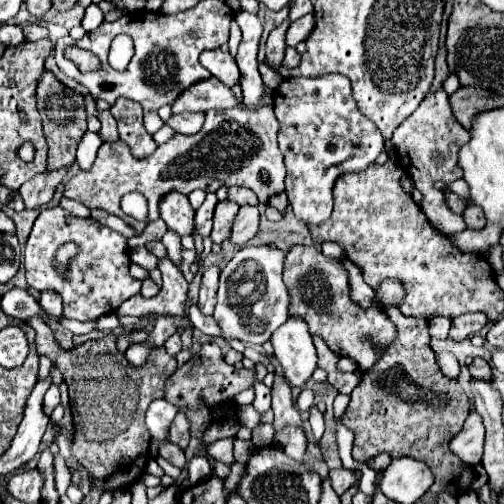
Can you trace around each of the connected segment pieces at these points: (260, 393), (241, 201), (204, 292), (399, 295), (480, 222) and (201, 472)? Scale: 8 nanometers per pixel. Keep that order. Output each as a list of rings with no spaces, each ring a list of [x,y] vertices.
[[[256,380],[254,390],[256,390],[256,398],[254,398],[254,402],[252,402],[254,408],[256,408],[258,412],[270,410],[270,388],[266,388],[262,382]]]
[[[238,186],[228,188],[228,200],[236,202],[238,206],[244,206],[244,204],[254,206],[254,204],[258,204],[258,198],[256,198],[256,194],[254,194],[252,190],[248,190],[248,188],[238,188]]]
[[[212,264],[204,270],[202,274],[202,284],[200,284],[200,296],[198,296],[198,308],[202,314],[212,314],[214,304],[216,304],[216,290],[218,290],[218,274],[220,266]]]
[[[382,280],[380,288],[376,288],[376,300],[380,300],[382,306],[400,306],[402,298],[404,298],[404,284],[396,280]]]
[[[470,204],[466,210],[464,210],[464,222],[470,230],[482,230],[486,226],[486,218],[484,218],[484,212],[480,206],[476,204]]]
[[[195,455],[187,464],[189,482],[194,486],[207,479],[211,474],[211,468],[205,456]]]

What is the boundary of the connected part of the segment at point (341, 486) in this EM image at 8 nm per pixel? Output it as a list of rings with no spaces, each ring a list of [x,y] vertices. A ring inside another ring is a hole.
[[[338,468],[338,470],[330,470],[330,482],[332,482],[334,492],[336,492],[338,496],[342,496],[344,490],[348,490],[348,488],[356,482],[356,478],[354,478],[354,474],[352,474],[350,470]]]

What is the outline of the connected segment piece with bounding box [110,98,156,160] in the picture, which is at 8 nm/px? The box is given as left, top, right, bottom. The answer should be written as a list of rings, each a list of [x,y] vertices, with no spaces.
[[[120,98],[110,108],[110,112],[118,122],[120,140],[130,148],[132,156],[142,160],[144,156],[150,156],[156,150],[156,142],[152,140],[152,136],[142,126],[140,104],[136,104],[134,100],[128,100],[128,98]]]

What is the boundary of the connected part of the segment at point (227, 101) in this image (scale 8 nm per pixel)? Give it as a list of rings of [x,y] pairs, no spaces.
[[[216,78],[200,80],[192,84],[192,88],[186,88],[174,102],[172,102],[172,114],[178,112],[208,112],[212,108],[234,108],[238,106],[234,100],[232,90],[226,84],[220,84]]]

